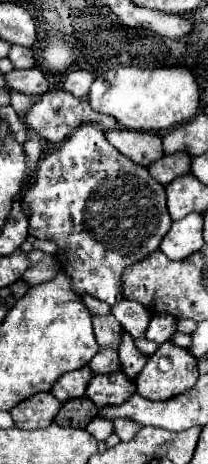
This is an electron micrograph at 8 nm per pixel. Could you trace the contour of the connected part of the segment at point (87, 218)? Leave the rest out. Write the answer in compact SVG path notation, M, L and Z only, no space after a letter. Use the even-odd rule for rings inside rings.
M83 125L79 127L57 151L53 151L51 155L47 155L39 167L37 167L37 173L35 173L35 183L25 189L23 193L23 201L29 203L31 207L31 217L29 217L29 233L35 235L37 239L53 239L57 245L59 245L59 251L57 251L57 257L61 261L61 267L63 267L63 273L71 277L71 289L75 293L89 293L101 301L105 301L107 305L115 305L115 301L119 301L119 289L121 289L121 273L127 265L133 265L135 261L141 261L143 257L151 255L153 251L159 249L163 237L167 235L167 229L171 229L171 223L173 219L169 217L169 211L167 211L167 205L165 205L165 187L155 183L153 177L149 175L147 169L143 169L141 165L135 165L133 161L127 161L127 157L123 157L107 139L105 139L105 133L95 127L95 125Z

